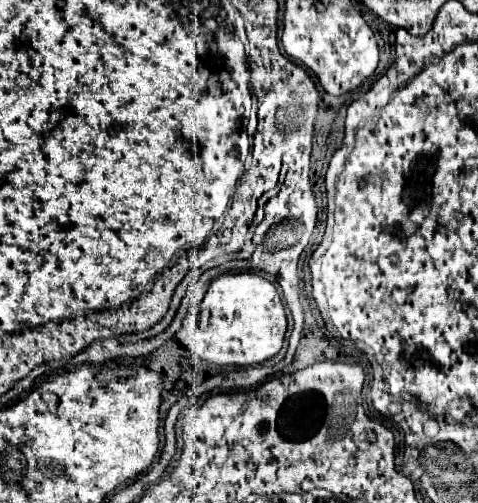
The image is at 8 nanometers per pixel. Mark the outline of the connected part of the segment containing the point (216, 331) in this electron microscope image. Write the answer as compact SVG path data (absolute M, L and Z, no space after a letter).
M205 271L198 281L189 284L170 324L181 328L186 325L173 336L177 334L187 352L213 364L253 366L273 358L281 350L287 332L287 316L283 300L269 280L257 274L223 274L210 284Z

